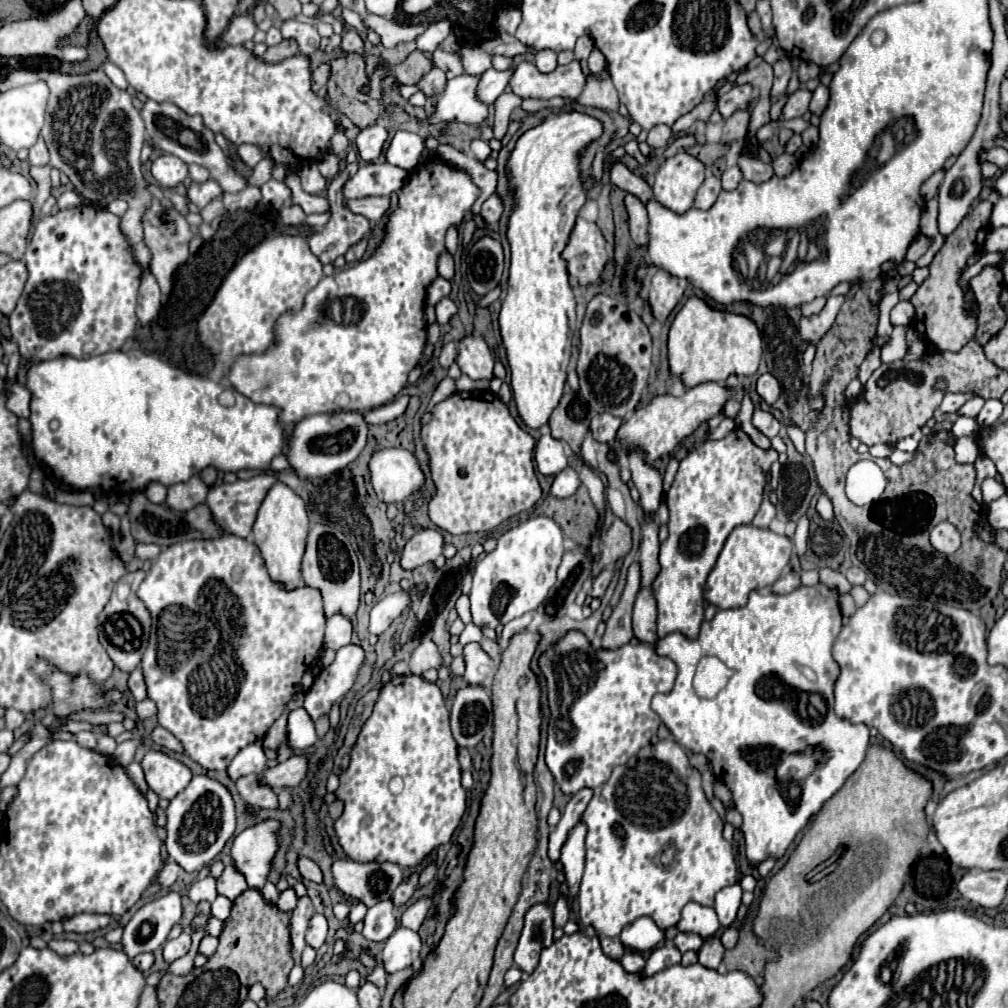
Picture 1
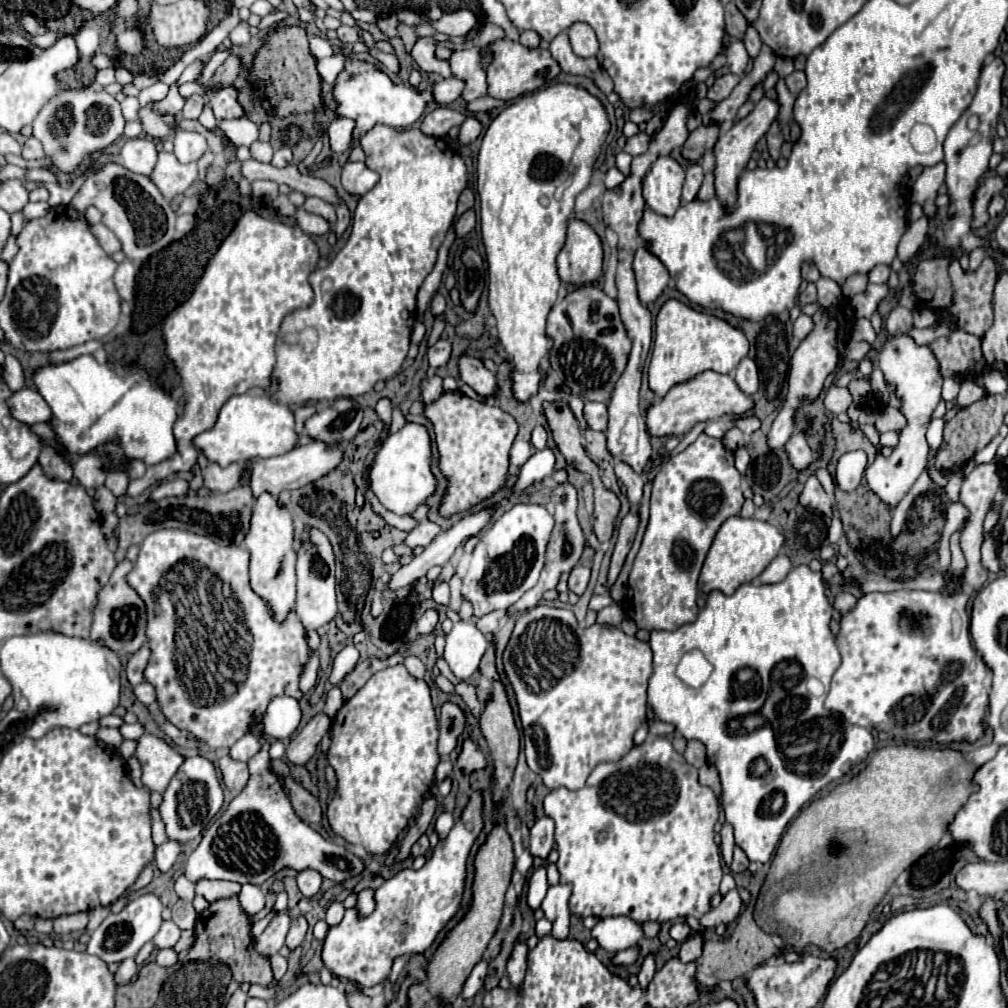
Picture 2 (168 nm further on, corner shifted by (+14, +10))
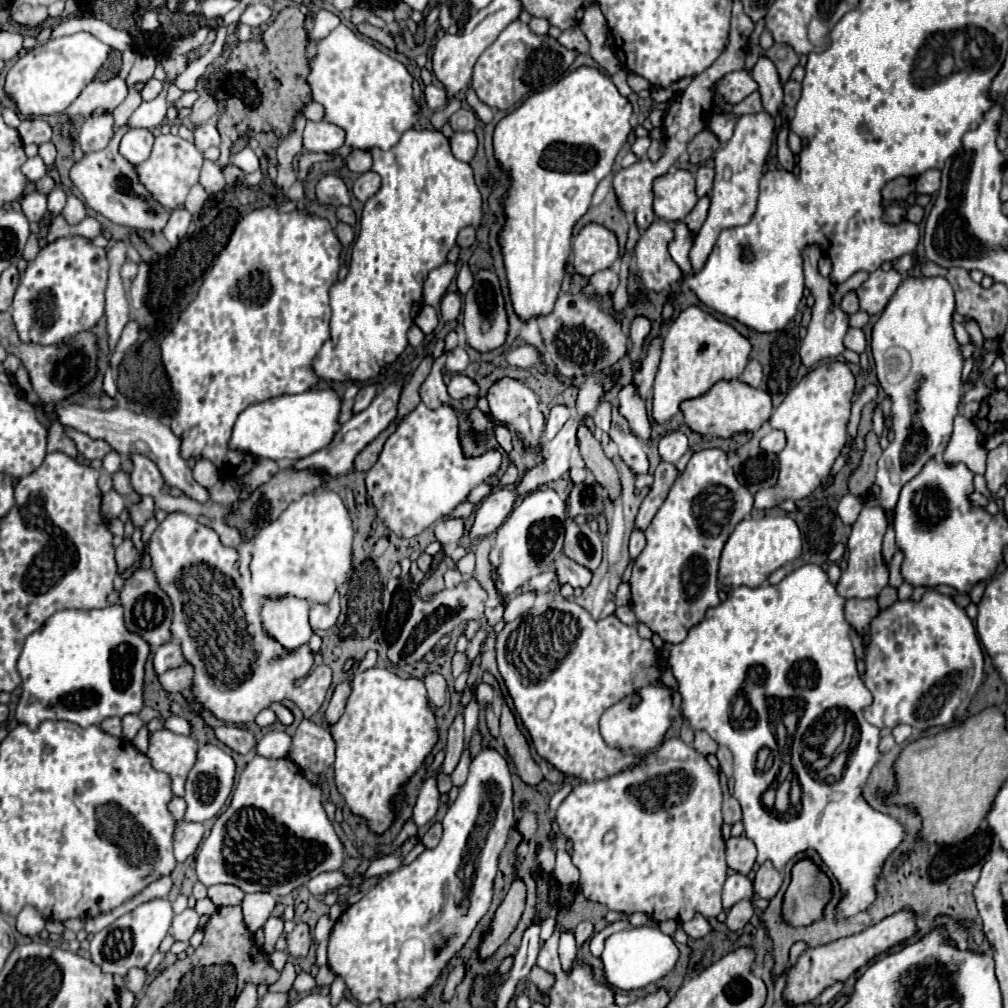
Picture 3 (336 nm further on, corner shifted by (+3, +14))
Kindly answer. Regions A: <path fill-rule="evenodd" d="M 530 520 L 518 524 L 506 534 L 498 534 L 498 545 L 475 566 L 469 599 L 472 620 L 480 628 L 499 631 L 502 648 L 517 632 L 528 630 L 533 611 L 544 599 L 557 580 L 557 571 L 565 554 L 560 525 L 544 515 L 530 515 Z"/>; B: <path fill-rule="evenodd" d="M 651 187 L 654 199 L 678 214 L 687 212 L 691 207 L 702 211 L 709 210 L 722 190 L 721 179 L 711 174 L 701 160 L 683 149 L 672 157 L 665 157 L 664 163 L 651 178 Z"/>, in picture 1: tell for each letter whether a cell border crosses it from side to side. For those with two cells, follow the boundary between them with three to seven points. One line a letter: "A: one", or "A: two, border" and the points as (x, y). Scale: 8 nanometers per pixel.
A: two, border (531, 612), (527, 611), (518, 617), (514, 617), (498, 630)
B: two, border (708, 171), (696, 191), (692, 203), (693, 206)

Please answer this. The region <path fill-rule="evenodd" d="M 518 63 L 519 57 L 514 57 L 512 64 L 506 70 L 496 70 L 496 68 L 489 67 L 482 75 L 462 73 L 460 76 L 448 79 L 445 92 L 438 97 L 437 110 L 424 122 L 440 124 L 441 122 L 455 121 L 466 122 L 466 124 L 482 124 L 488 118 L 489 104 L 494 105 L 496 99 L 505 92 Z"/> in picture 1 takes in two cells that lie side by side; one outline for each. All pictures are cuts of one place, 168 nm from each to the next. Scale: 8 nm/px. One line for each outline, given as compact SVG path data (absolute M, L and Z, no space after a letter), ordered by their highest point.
M514 57L512 64L506 70L496 70L496 68L489 67L482 73L476 90L476 95L481 102L494 105L496 99L505 92L506 86L509 86L513 71L516 71L518 63L519 57Z
M462 73L447 80L445 92L438 97L437 110L425 123L440 124L450 121L482 124L489 114L489 104L476 95L481 75Z

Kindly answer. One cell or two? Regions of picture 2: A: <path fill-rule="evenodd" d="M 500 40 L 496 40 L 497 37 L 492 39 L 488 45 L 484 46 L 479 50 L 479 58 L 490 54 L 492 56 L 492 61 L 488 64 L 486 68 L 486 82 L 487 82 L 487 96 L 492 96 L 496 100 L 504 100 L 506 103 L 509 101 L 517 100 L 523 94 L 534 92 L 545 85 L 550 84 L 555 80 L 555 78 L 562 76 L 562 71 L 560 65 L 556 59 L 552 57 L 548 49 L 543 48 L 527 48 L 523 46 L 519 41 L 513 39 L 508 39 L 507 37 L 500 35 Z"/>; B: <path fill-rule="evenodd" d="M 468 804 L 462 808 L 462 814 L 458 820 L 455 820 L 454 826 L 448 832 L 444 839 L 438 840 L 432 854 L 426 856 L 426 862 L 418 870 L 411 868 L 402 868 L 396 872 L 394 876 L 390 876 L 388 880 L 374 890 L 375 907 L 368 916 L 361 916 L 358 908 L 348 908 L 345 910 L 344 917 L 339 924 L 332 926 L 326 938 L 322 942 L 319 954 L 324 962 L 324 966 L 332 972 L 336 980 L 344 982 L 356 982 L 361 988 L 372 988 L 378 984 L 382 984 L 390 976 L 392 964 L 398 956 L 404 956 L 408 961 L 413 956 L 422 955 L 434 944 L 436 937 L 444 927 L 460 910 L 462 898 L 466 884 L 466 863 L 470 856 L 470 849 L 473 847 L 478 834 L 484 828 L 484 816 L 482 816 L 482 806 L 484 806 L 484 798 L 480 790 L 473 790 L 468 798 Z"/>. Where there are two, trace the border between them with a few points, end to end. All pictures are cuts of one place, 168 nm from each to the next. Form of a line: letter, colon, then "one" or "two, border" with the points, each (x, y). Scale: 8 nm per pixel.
A: one
B: one

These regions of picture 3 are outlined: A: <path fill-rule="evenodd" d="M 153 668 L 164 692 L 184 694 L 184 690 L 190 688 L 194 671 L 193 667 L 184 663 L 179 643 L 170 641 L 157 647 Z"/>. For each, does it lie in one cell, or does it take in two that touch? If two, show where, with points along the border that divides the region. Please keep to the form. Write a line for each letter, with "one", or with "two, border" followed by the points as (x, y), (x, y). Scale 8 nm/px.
A: two, border (184, 664), (170, 667), (157, 676)

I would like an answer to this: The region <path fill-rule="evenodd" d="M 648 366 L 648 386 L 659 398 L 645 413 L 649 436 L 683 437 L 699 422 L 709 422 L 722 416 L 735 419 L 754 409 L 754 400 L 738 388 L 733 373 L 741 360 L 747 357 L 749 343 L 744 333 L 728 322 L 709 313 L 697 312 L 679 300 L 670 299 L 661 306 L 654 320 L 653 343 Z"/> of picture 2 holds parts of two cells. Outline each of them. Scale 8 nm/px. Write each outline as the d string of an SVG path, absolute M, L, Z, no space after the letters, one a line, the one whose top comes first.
M670 299L661 306L654 320L653 343L648 366L648 386L659 399L670 388L691 380L707 370L731 375L741 360L747 357L749 343L744 333L728 322L709 313L697 312L679 300Z
M707 370L670 388L664 398L659 399L647 410L645 417L649 436L683 437L699 422L709 422L726 415L738 419L753 409L754 400L738 388L732 374Z

